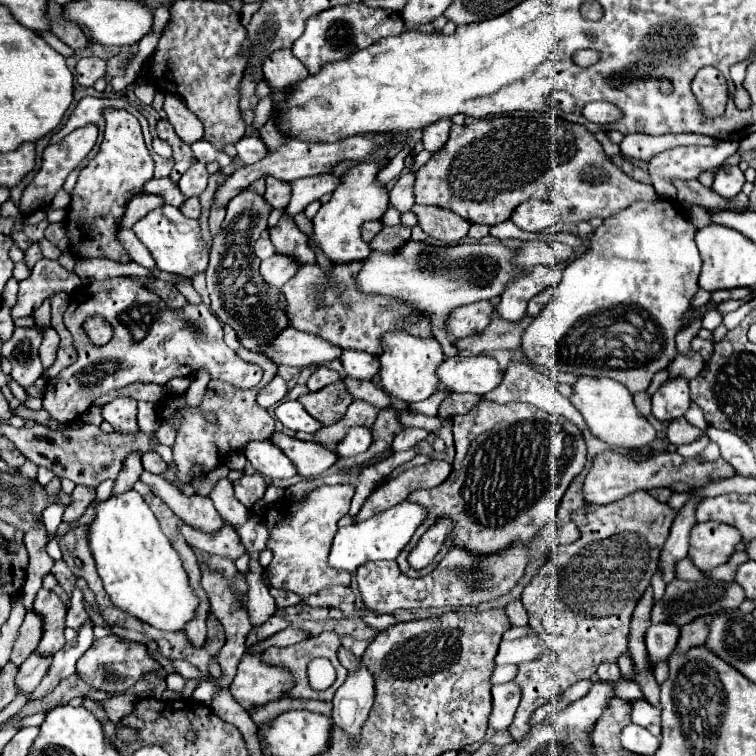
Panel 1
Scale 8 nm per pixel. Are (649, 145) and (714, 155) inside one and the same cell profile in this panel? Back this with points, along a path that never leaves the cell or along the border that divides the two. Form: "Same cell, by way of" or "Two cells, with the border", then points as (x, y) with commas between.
Two cells, with the border (645, 163), (651, 161), (656, 154), (670, 148), (691, 145), (713, 146), (718, 145), (719, 141)

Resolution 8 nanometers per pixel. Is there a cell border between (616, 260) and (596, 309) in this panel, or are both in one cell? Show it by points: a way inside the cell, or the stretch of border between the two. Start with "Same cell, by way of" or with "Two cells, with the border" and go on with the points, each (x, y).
Same cell, by way of (599, 301)

